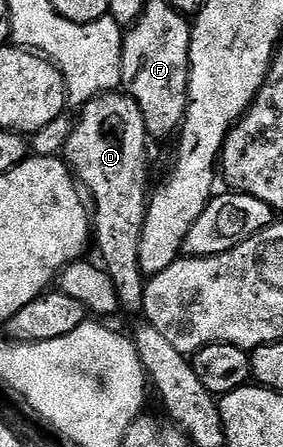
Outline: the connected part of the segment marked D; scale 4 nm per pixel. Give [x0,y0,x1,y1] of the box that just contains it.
[64,91,149,318]

